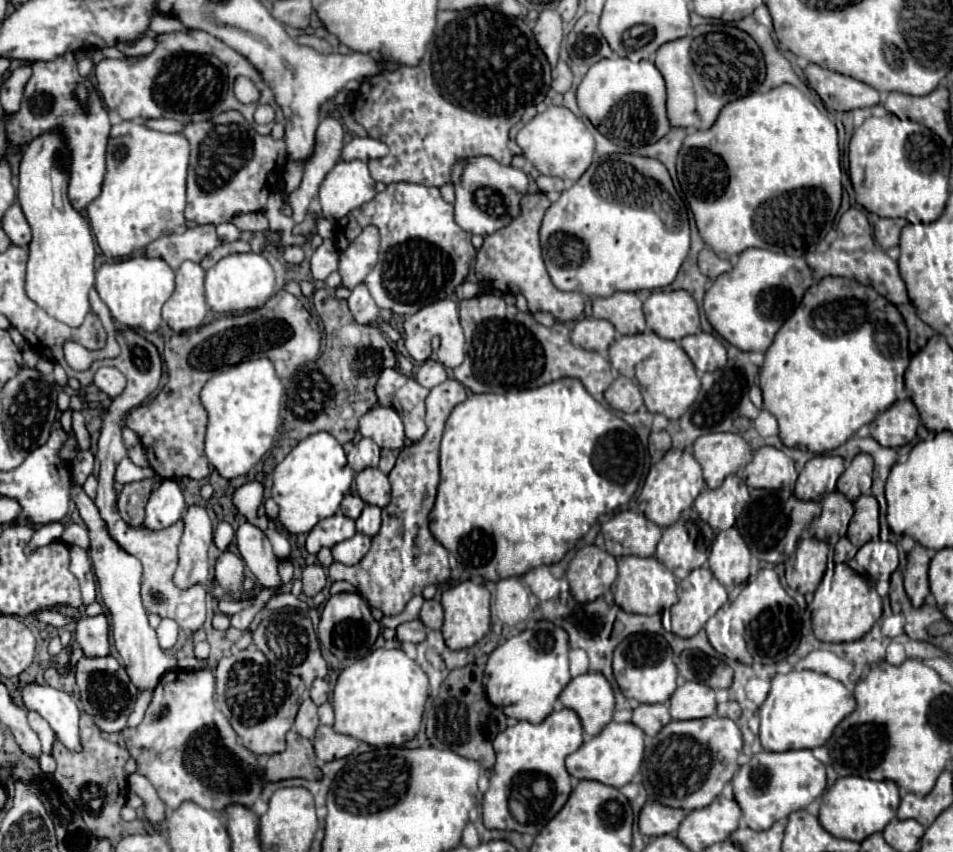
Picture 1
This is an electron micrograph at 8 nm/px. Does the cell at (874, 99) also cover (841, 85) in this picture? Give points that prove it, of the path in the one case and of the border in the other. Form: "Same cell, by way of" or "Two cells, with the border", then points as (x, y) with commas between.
Same cell, by way of (850, 95)

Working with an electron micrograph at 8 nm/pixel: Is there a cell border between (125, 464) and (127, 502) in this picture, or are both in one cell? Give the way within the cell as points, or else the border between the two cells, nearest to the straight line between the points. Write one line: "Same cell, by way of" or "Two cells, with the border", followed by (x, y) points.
Two cells, with the border (124, 485), (127, 485), (128, 483), (135, 483), (136, 481), (143, 481), (144, 479), (151, 479), (156, 476)

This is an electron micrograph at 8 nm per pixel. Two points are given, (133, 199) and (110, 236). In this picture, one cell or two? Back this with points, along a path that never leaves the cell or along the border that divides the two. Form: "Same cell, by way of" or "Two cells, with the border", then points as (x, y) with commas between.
Same cell, by way of (107, 236)

